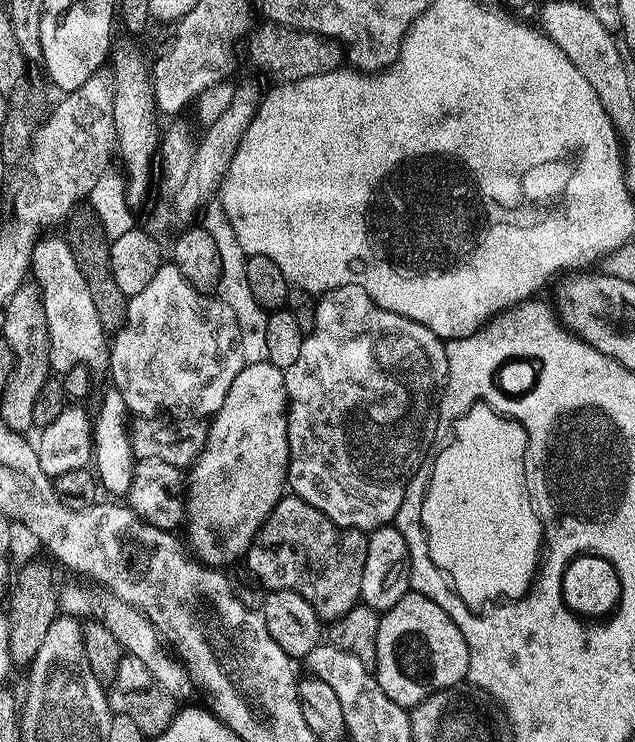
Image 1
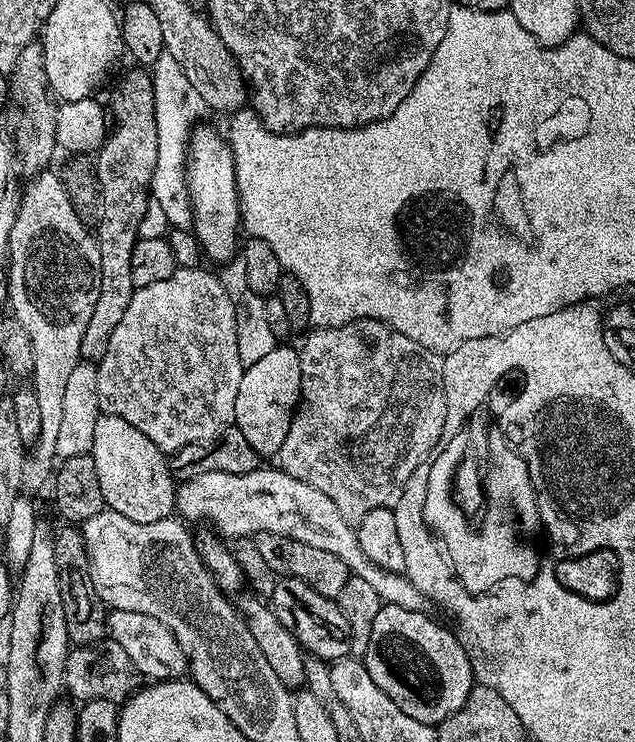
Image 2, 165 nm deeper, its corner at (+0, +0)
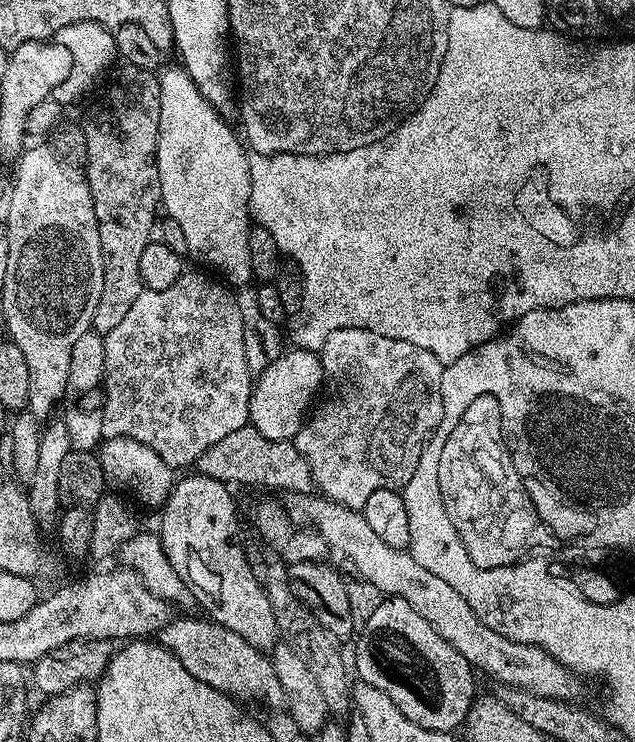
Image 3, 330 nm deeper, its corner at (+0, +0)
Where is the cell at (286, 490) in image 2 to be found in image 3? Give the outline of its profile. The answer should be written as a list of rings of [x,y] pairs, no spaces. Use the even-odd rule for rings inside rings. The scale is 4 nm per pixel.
[[[316,494],[289,495],[286,508],[301,525],[311,526],[318,534],[322,534],[322,538],[326,538],[328,547],[333,553],[341,552],[356,567],[355,575],[359,579],[378,586],[378,590],[383,592],[385,597],[397,596],[402,598],[402,602],[414,606],[414,610],[418,610],[418,614],[422,614],[422,618],[426,618],[426,622],[430,622],[430,626],[434,626],[434,630],[438,630],[438,634],[442,634],[442,638],[446,638],[446,642],[450,642],[450,646],[454,646],[454,650],[458,650],[458,654],[462,654],[462,658],[466,658],[466,662],[472,665],[477,673],[485,672],[490,679],[497,680],[497,685],[520,688],[524,692],[533,692],[536,696],[569,702],[577,699],[576,695],[579,694],[582,683],[577,673],[562,666],[562,662],[558,662],[538,646],[522,640],[511,640],[506,638],[503,632],[490,630],[490,626],[486,626],[486,622],[482,622],[482,618],[478,618],[474,610],[470,610],[470,602],[466,602],[466,598],[462,598],[458,590],[450,587],[444,579],[430,574],[430,570],[426,570],[419,562],[414,562],[411,552],[382,542],[382,538],[378,538],[378,534],[374,534],[374,530],[366,522],[363,511],[345,508],[343,504],[336,504],[333,500],[321,498]]]

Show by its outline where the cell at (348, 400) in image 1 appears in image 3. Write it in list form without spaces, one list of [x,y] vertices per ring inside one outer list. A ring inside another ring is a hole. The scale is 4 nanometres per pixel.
[[[347,328],[346,330],[334,330],[326,338],[326,342],[320,347],[318,353],[320,365],[324,371],[323,391],[328,392],[328,397],[324,401],[321,399],[315,405],[314,411],[305,419],[304,425],[298,430],[294,441],[298,454],[306,460],[312,471],[313,485],[327,499],[333,500],[336,504],[343,504],[345,508],[363,509],[366,498],[370,494],[375,494],[377,490],[403,490],[414,478],[414,474],[420,465],[420,459],[424,457],[424,450],[428,446],[428,441],[432,439],[436,427],[442,422],[444,407],[442,406],[442,374],[444,365],[430,350],[422,350],[422,346],[414,346],[410,342],[402,342],[398,338],[386,338],[382,334],[374,334],[365,328]]]

